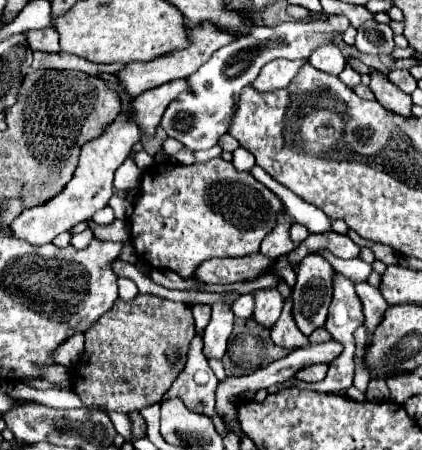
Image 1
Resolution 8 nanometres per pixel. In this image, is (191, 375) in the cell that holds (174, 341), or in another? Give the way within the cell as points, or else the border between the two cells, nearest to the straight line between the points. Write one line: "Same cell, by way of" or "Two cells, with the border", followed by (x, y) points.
Two cells, with the border (161, 401), (162, 396), (166, 395), (174, 380), (182, 373), (187, 362), (191, 341), (195, 338), (195, 335)

